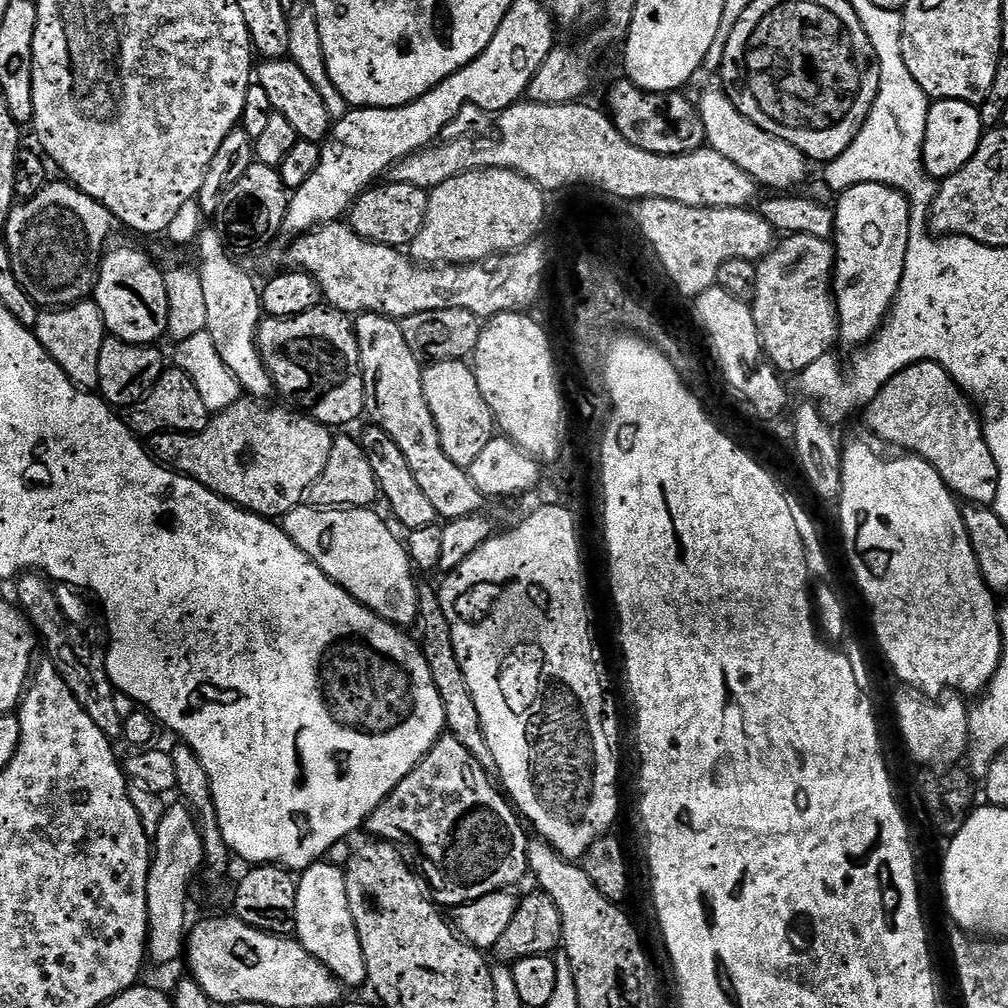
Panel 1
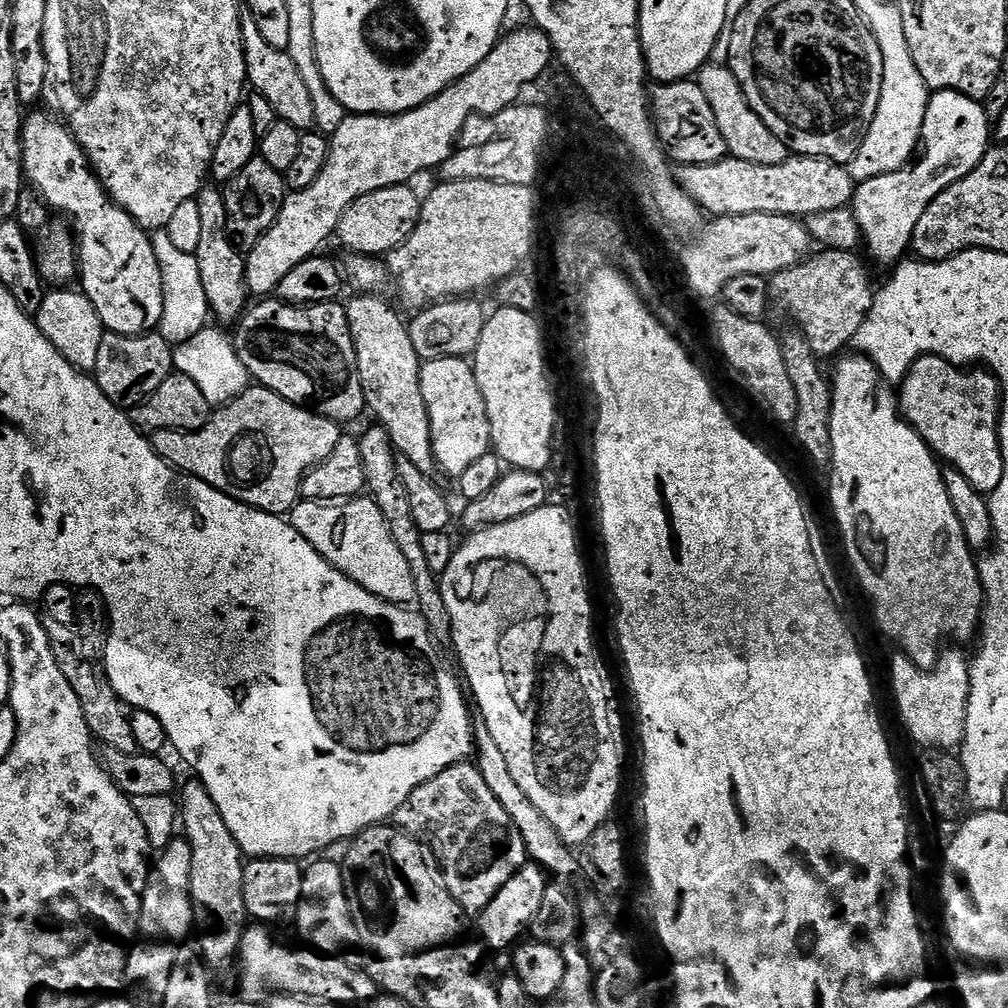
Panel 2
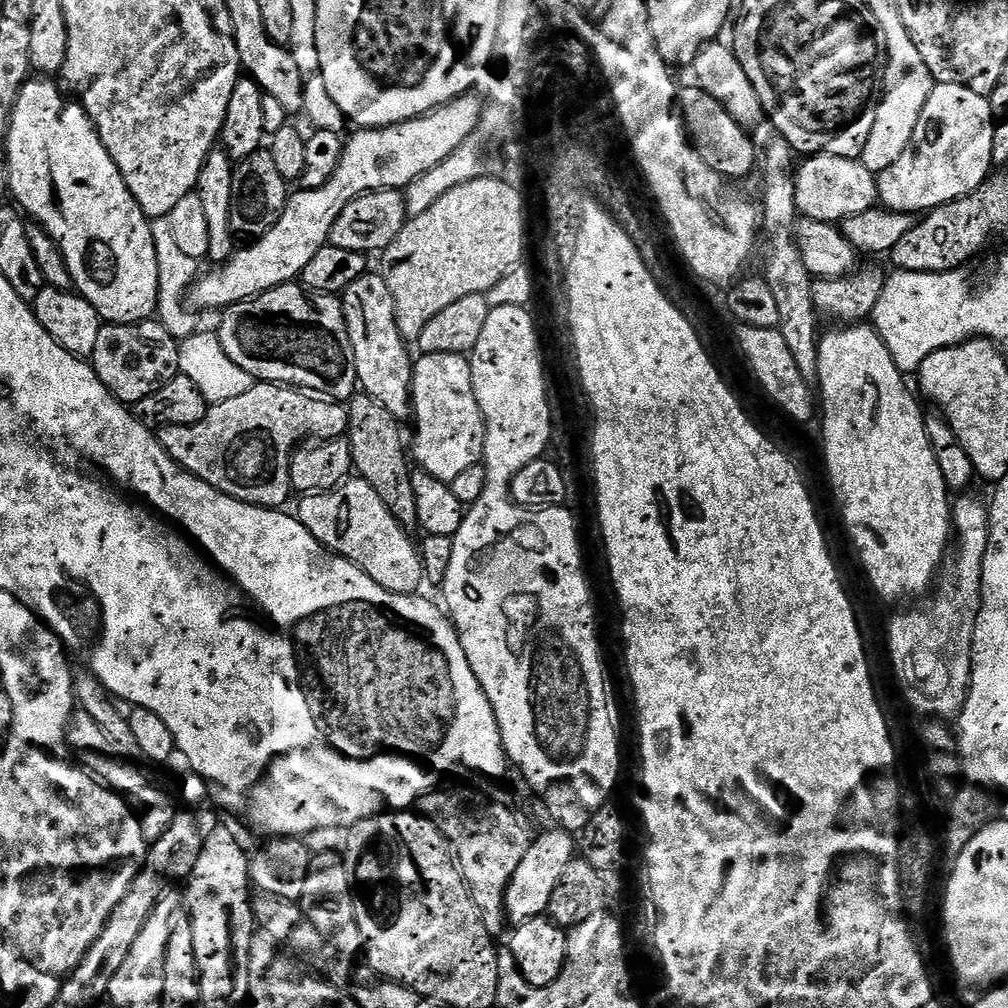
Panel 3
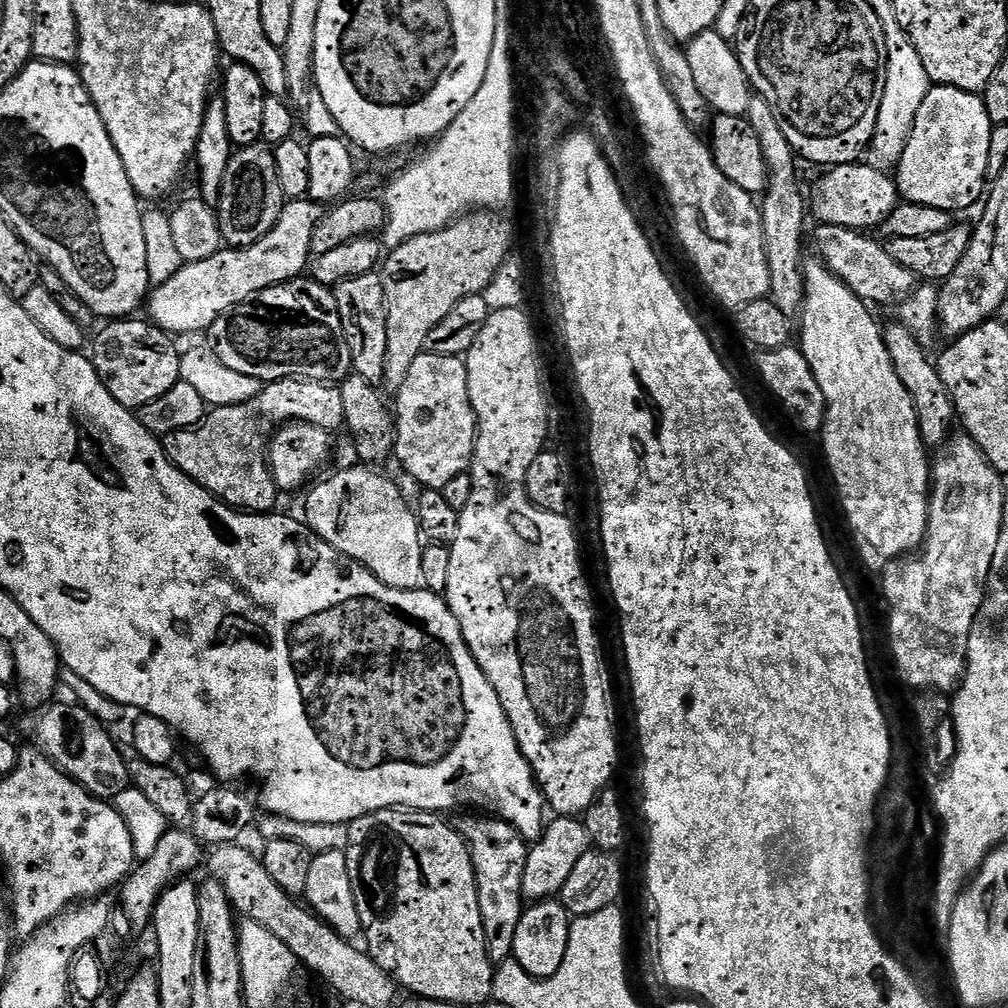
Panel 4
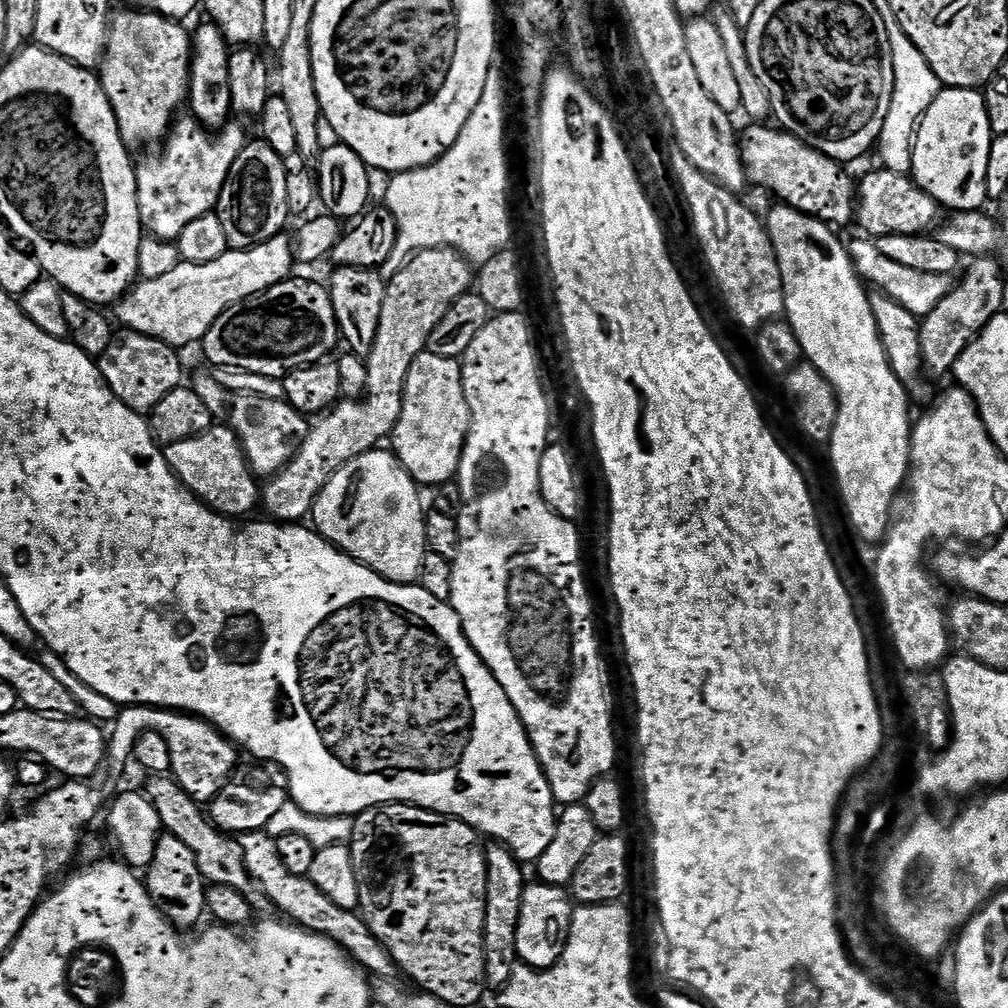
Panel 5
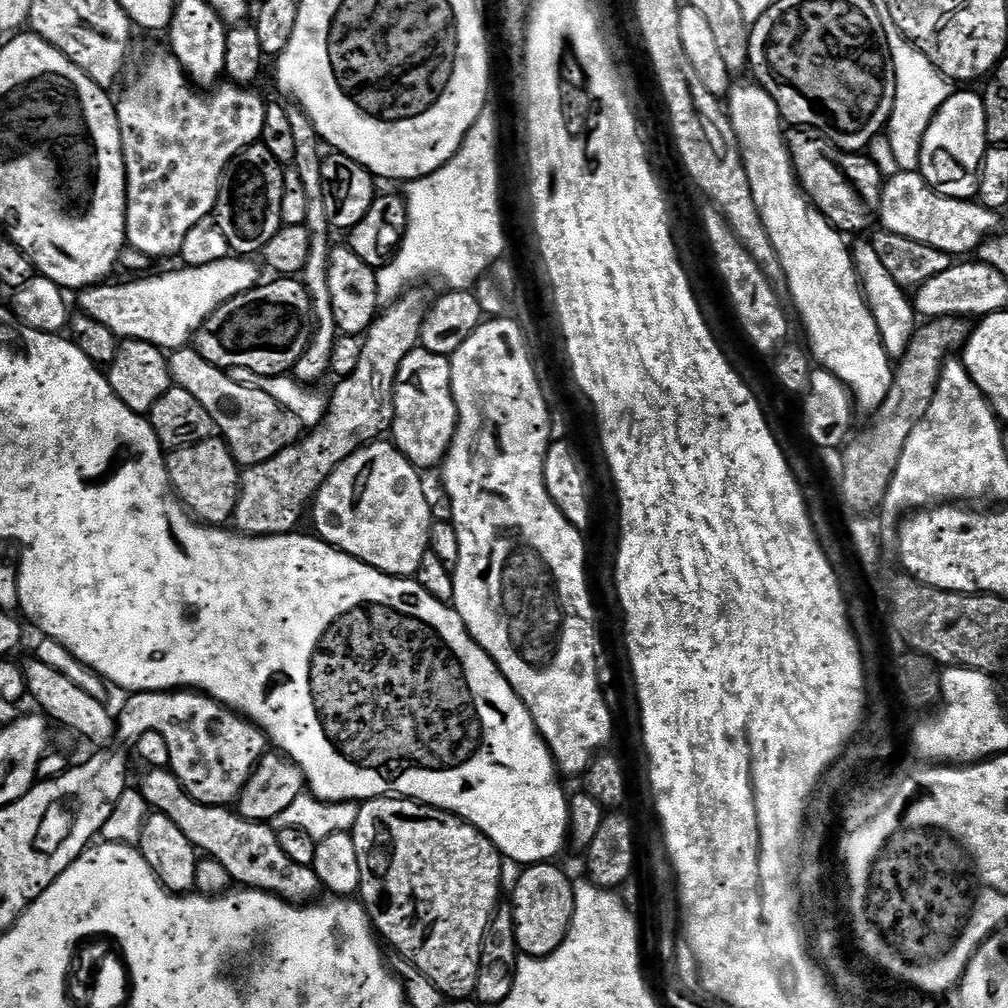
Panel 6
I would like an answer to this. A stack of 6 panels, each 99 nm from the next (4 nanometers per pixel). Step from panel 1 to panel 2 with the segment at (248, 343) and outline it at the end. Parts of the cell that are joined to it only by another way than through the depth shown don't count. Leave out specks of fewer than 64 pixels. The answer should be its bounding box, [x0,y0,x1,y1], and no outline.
[194,186,250,326]

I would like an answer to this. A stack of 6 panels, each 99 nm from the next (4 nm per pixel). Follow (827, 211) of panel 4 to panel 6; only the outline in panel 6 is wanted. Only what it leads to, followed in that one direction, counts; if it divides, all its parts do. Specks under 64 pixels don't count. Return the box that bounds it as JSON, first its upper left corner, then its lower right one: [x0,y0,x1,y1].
[878,171,1000,258]

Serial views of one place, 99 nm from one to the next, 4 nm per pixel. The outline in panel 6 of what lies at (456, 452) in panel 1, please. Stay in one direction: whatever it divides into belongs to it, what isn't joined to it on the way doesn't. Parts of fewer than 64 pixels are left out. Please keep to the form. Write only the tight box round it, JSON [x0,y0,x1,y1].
[390,346,456,469]

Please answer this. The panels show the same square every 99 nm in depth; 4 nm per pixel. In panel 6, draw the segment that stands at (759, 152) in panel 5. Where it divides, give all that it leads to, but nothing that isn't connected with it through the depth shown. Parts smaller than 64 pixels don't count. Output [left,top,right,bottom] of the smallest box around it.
[786,127,885,234]

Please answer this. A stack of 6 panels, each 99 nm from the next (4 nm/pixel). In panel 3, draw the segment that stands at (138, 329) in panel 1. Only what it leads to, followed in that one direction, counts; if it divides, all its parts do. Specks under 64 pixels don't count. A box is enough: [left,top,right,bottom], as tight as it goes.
[2,78,159,324]

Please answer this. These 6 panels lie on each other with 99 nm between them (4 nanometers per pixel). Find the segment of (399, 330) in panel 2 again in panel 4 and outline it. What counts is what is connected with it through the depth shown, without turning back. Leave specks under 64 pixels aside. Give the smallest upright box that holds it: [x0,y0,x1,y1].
[335,271,386,382]

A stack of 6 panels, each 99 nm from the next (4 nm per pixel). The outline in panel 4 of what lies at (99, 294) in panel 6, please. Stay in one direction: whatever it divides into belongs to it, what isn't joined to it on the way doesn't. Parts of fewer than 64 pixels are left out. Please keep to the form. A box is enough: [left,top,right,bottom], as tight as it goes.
[146,198,321,334]

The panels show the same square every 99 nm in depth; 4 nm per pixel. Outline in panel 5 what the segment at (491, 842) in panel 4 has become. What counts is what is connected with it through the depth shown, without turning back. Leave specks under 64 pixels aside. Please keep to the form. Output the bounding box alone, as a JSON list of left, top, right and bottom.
[484,842,526,990]

